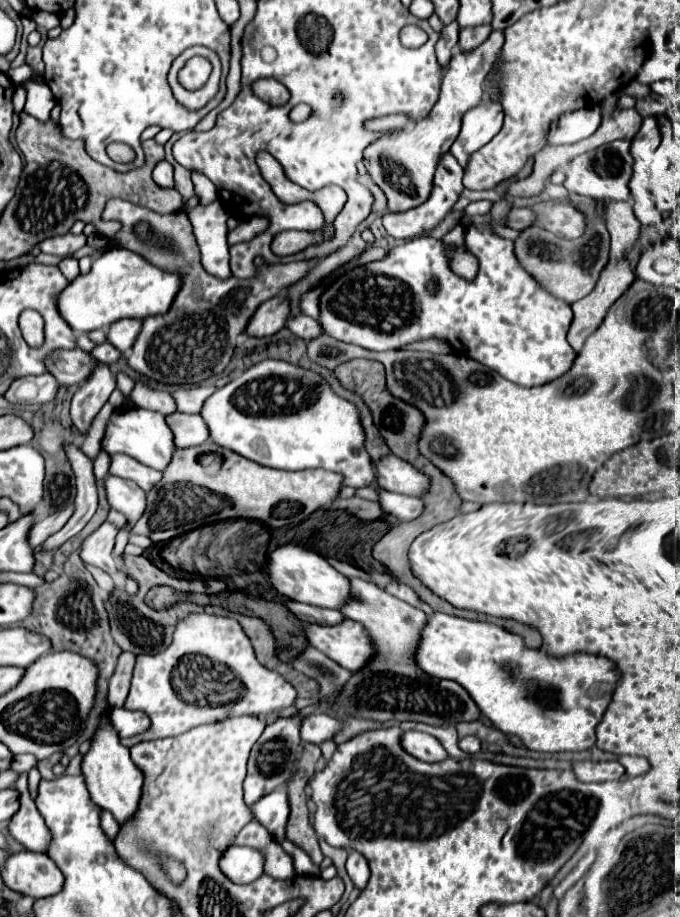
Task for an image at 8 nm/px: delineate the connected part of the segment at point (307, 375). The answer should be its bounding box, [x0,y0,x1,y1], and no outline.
[201,360,375,488]

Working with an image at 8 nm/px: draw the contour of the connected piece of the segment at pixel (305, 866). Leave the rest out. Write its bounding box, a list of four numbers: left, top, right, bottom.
[283,840,319,876]

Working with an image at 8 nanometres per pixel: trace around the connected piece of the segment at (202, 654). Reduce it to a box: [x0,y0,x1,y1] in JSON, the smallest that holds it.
[123,612,295,748]

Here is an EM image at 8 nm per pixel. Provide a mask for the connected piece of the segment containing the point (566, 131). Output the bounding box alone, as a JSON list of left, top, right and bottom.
[547,108,601,144]

